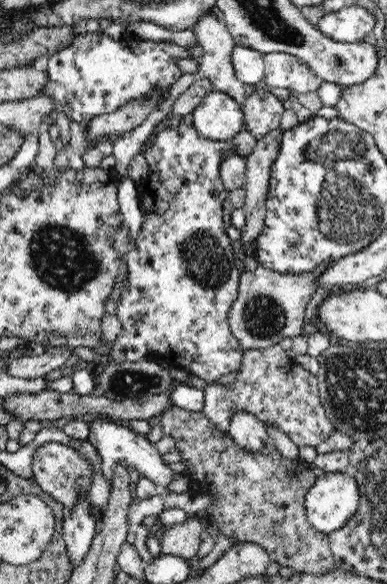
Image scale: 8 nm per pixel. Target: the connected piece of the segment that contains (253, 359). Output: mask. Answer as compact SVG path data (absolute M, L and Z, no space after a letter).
M280 344L258 349L244 349L242 362L236 374L234 382L222 384L216 381L206 381L202 389L204 391L202 412L206 415L208 423L212 423L224 437L230 437L231 420L234 415L240 412L254 415L265 426L270 425L280 429L298 448L304 446L316 447L323 440L328 439L330 433L334 431L332 423L326 414L326 409L320 400L317 375L311 374L299 363L291 360Z

